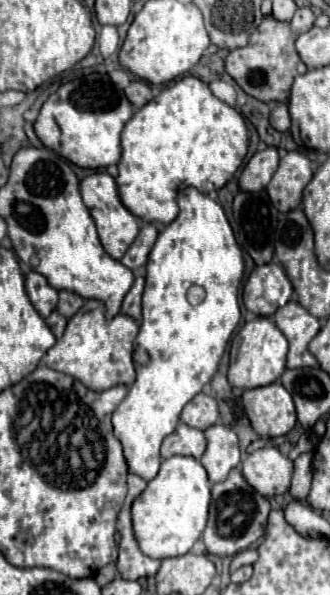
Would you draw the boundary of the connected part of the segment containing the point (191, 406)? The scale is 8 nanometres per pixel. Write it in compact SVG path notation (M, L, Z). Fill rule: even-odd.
M199 393L195 395L185 409L181 411L181 421L189 427L201 429L205 431L207 427L215 425L219 421L219 409L217 409L217 401L211 395Z

